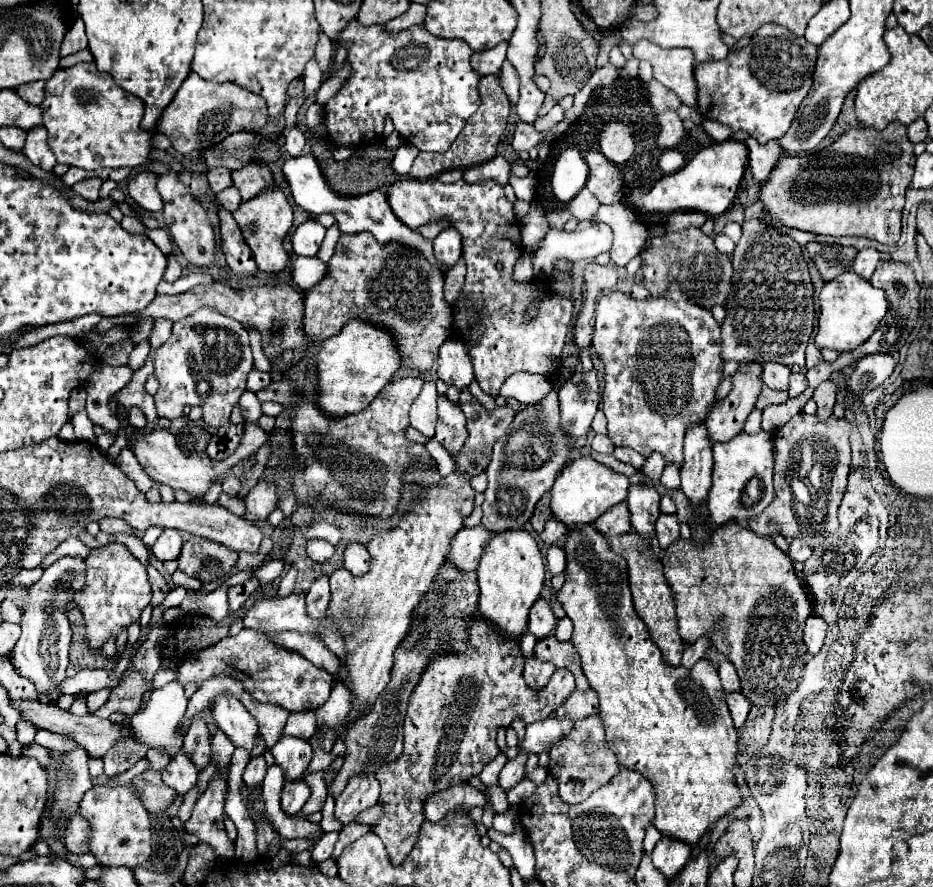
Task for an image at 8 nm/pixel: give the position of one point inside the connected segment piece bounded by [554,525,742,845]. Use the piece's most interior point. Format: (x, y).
(670, 723)

